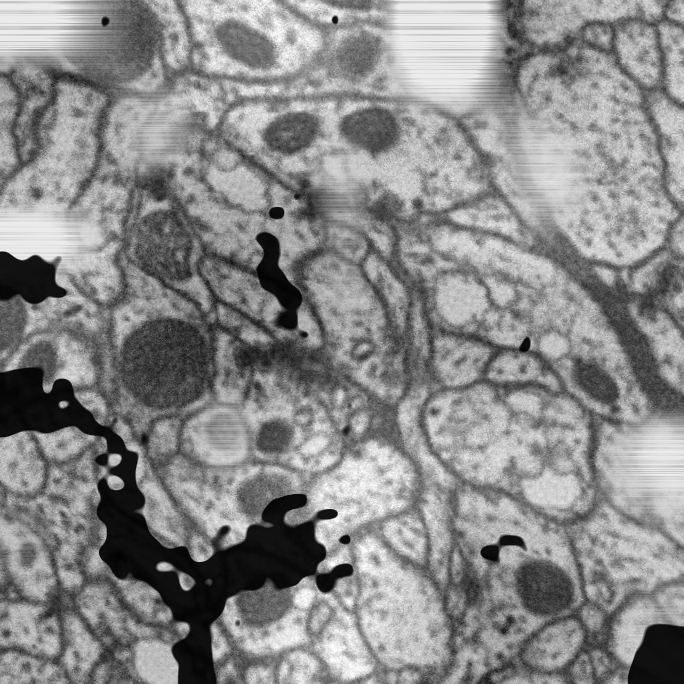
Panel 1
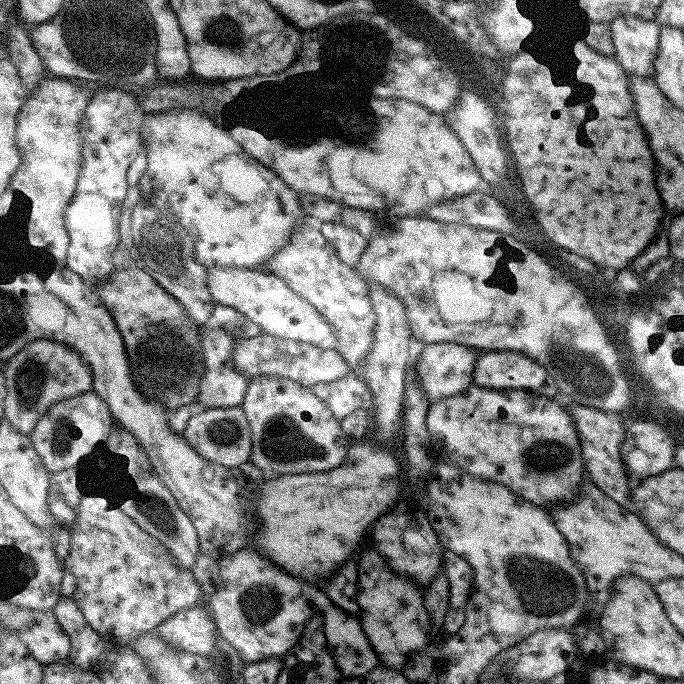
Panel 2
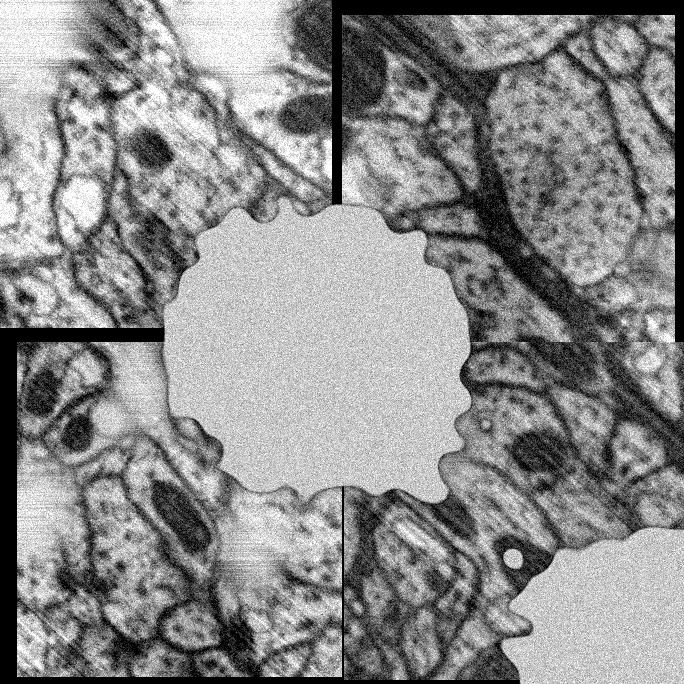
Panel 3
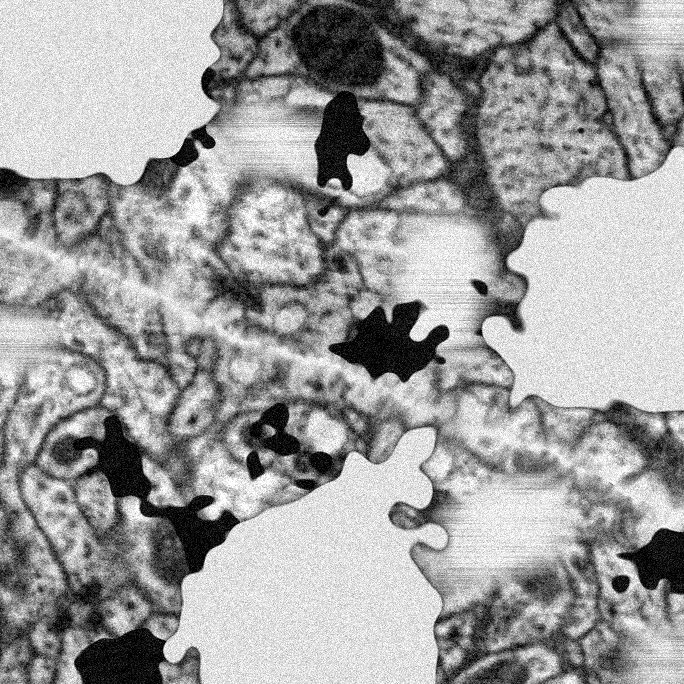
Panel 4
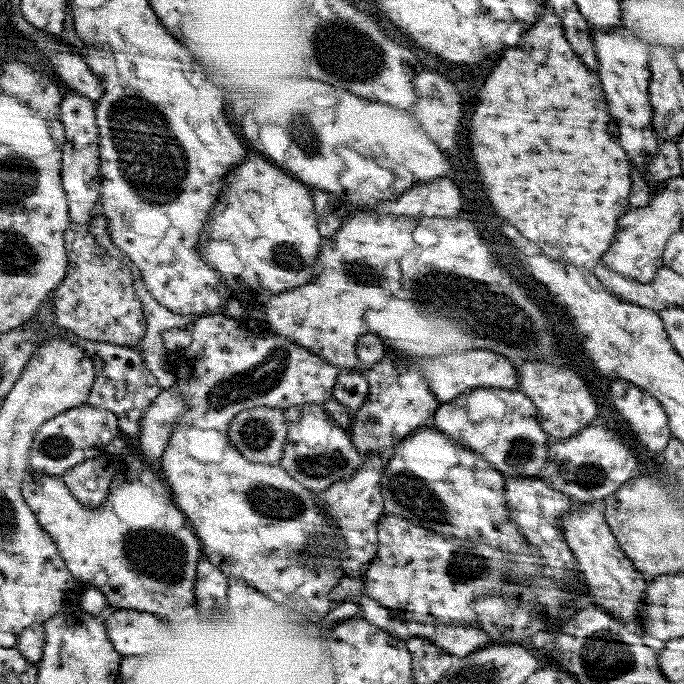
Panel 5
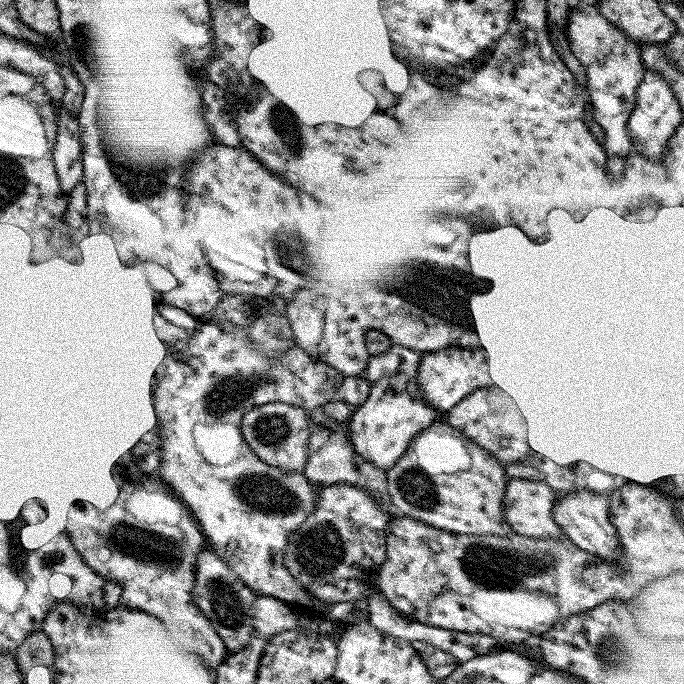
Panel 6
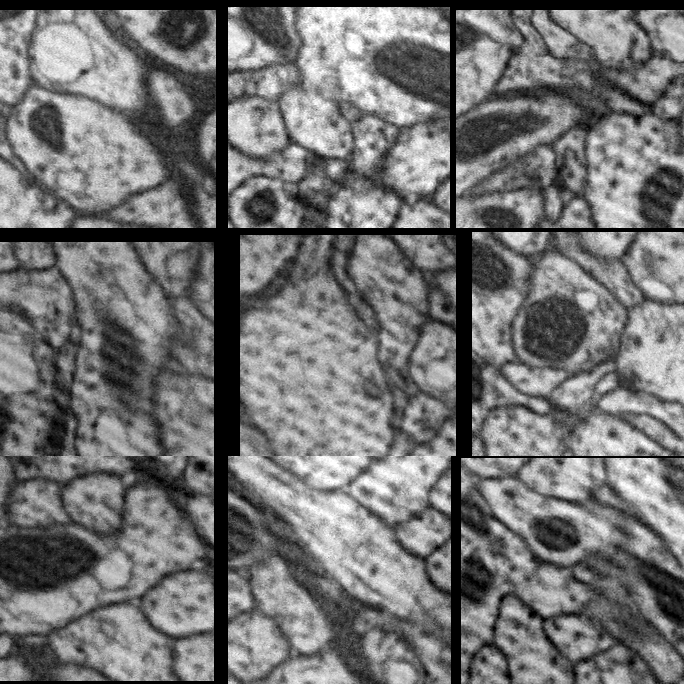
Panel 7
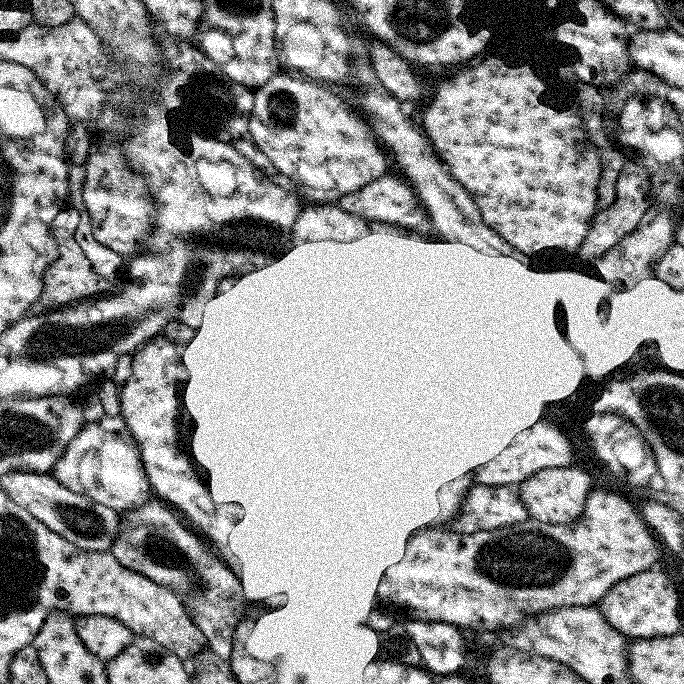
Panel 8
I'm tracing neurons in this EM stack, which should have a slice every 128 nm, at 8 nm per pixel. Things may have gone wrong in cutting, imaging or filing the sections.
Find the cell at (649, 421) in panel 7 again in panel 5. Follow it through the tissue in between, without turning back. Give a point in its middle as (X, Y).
(431, 662)

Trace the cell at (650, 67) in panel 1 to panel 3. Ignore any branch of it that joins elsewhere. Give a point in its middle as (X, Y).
(620, 47)

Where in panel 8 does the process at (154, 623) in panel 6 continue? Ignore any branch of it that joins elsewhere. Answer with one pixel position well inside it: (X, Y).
(107, 637)

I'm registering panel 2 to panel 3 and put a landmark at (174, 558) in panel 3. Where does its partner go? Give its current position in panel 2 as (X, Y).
(157, 566)

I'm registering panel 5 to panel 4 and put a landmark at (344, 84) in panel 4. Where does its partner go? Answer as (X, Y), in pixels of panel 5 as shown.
(353, 88)

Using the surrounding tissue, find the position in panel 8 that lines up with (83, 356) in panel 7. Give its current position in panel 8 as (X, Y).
(97, 115)

